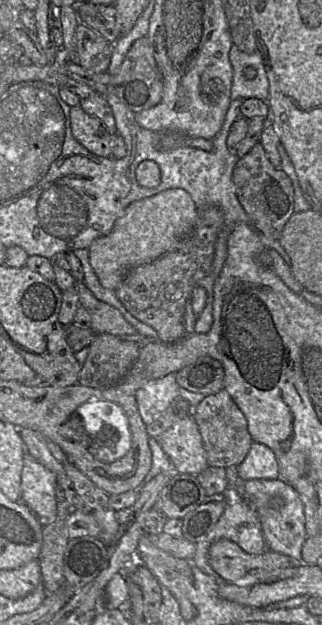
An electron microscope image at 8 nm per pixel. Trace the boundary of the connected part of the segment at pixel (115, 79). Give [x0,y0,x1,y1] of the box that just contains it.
[64,36,163,113]

